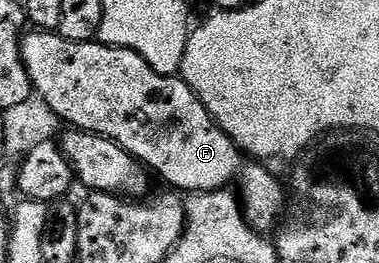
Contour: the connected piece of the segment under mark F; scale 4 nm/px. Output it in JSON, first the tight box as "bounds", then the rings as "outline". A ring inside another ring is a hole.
{"bounds":[22,31,289,235],"outline":[[[31,31],[24,36],[22,42],[23,62],[34,92],[43,96],[48,110],[54,116],[56,113],[61,120],[68,121],[72,130],[95,133],[98,137],[117,143],[152,174],[155,172],[161,180],[168,181],[172,190],[187,195],[226,190],[231,185],[230,181],[240,172],[237,193],[248,225],[264,235],[270,234],[270,229],[275,231],[280,228],[279,220],[287,209],[287,197],[289,198],[284,182],[282,185],[263,163],[251,163],[255,165],[247,165],[243,169],[245,157],[239,146],[211,118],[201,99],[197,99],[195,92],[183,82],[182,76],[161,75],[153,71],[153,67],[149,67],[149,63],[141,59],[141,55],[128,49],[104,45],[98,40],[70,41],[60,37],[55,31]]]}

